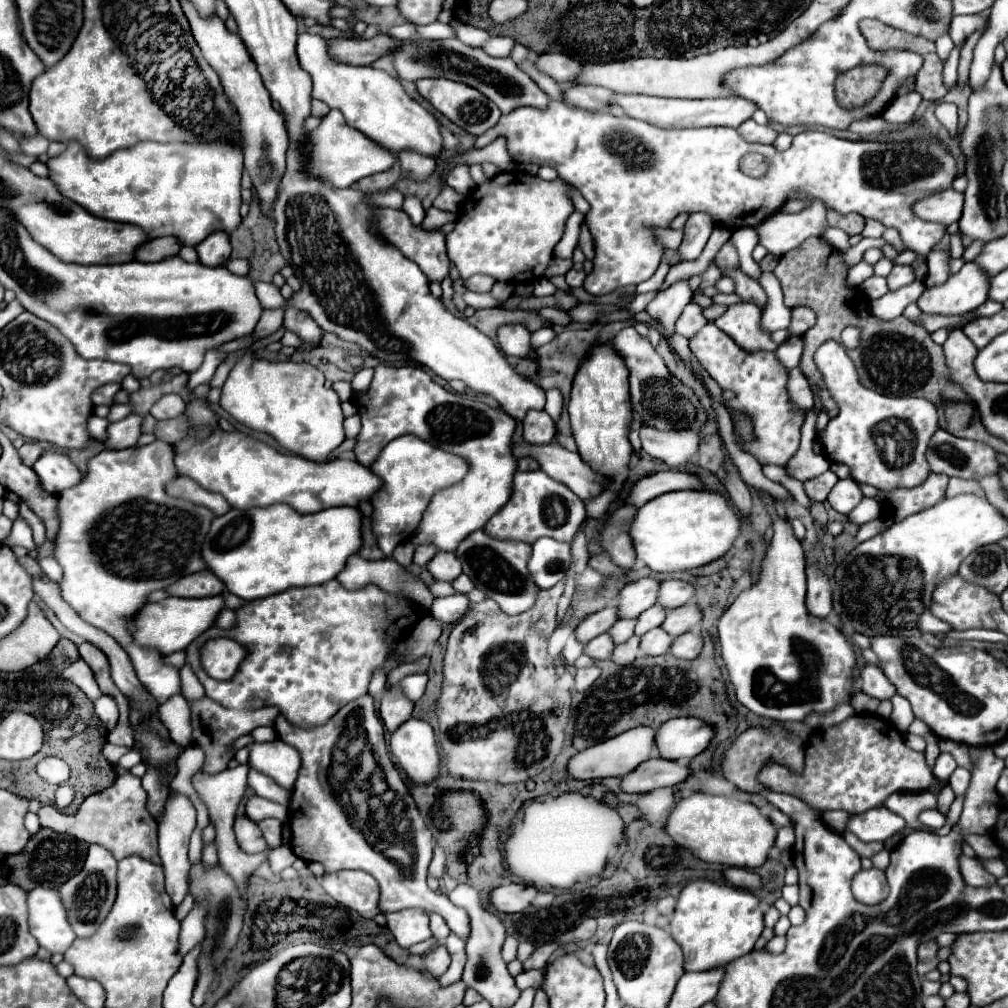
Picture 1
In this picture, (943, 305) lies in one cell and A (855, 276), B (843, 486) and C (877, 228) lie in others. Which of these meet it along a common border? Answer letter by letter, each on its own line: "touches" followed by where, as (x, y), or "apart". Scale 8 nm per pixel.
A: apart
B: apart
C: apart

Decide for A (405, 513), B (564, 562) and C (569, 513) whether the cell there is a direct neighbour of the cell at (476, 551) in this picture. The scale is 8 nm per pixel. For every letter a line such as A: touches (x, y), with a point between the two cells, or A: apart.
A: apart
B: touches (529, 570)
C: touches (505, 540)

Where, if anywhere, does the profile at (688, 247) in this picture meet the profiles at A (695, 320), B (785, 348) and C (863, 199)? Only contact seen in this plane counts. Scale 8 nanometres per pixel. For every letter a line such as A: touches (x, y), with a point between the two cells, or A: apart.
A: apart
B: apart
C: touches (707, 213)

